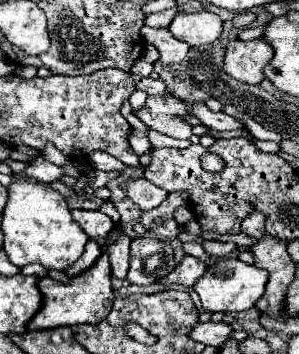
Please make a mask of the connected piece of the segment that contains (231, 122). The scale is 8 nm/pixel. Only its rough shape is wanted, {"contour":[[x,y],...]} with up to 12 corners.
{"contour":[[192,102],[190,114],[214,130],[240,130],[244,124],[204,102]]}

